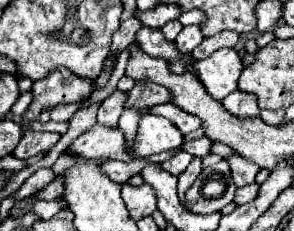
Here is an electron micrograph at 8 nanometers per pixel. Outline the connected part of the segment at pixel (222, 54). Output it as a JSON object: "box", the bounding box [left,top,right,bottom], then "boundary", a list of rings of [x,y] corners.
{"box":[195,48,243,100],"boundary":[[[221,48],[213,52],[209,58],[199,60],[195,68],[207,92],[217,100],[225,98],[237,88],[237,80],[243,72],[241,58],[233,48]]]}

